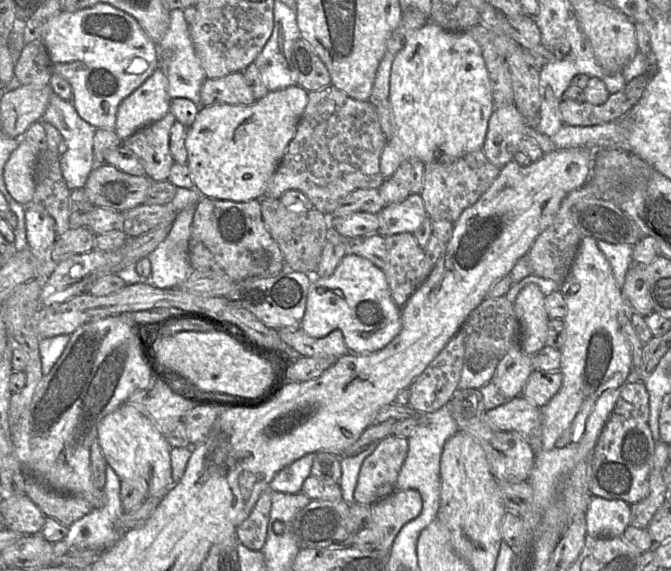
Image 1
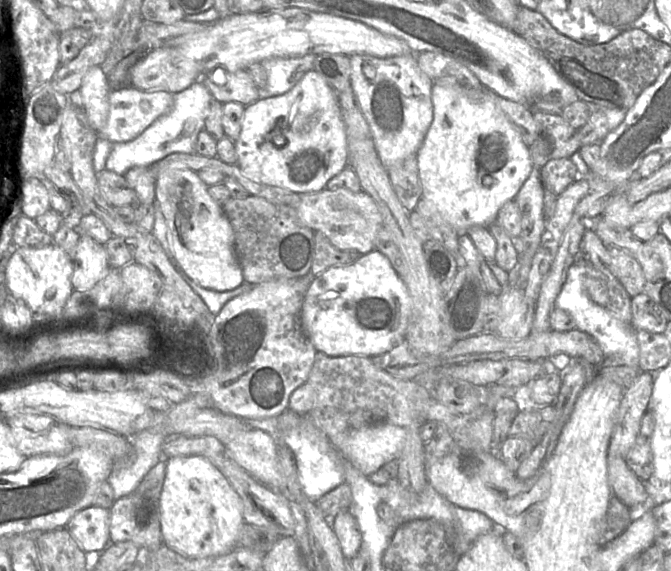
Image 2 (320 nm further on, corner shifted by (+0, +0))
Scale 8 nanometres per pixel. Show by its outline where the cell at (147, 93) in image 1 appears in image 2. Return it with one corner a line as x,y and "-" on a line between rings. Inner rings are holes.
133,87
111,88
108,94
108,114
100,137
112,142
129,142
138,137
157,119
165,115
173,106
174,95
167,91
138,90

